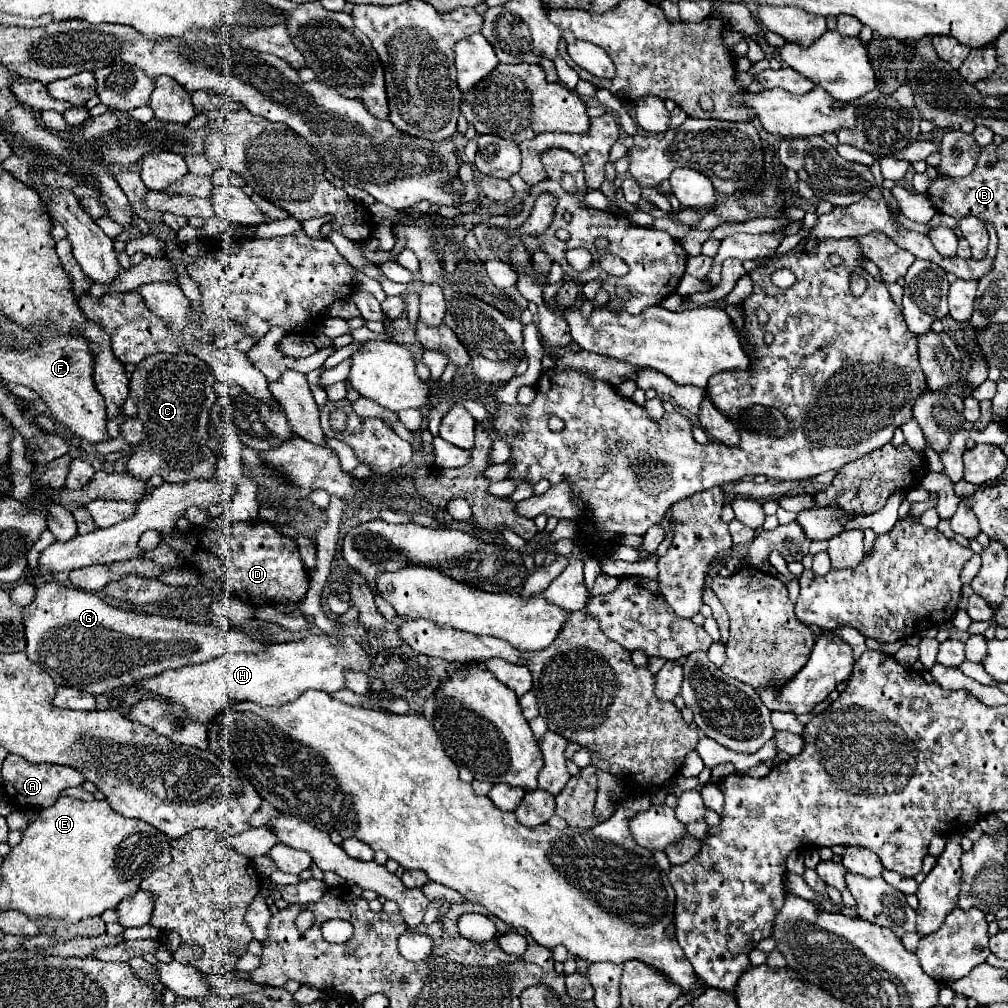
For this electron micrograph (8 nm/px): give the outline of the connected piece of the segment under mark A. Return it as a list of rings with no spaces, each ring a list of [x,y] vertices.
[[[8,755],[4,759],[2,765],[2,779],[4,779],[4,793],[2,797],[14,805],[16,801],[16,809],[46,809],[52,807],[52,803],[60,797],[60,793],[68,787],[80,787],[86,777],[82,775],[82,771],[74,769],[74,767],[66,767],[66,765],[52,765],[52,763],[30,763],[26,759],[22,759],[20,755]]]

